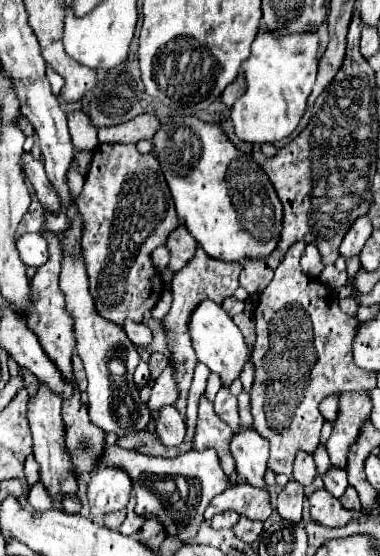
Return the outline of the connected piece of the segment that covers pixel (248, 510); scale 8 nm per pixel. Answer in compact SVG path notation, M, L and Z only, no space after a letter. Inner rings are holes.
M239 483L235 487L227 487L223 493L219 493L209 503L203 517L205 517L205 521L209 521L213 515L223 513L227 509L233 509L239 515L245 515L249 519L259 519L259 521L267 521L269 515L273 513L267 491L251 487L249 483Z

